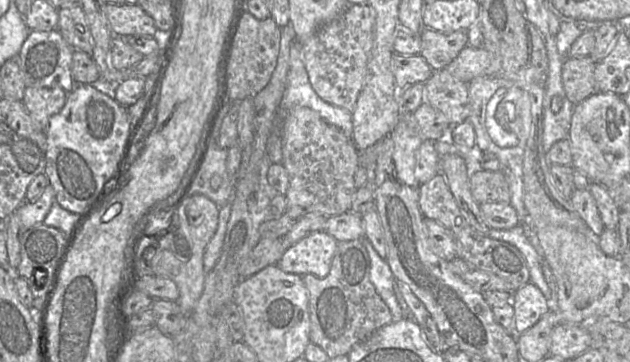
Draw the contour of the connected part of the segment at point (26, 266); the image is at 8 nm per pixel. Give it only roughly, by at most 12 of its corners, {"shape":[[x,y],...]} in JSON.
{"shape":[[39,223],[20,239],[18,275],[47,312],[72,236]]}

